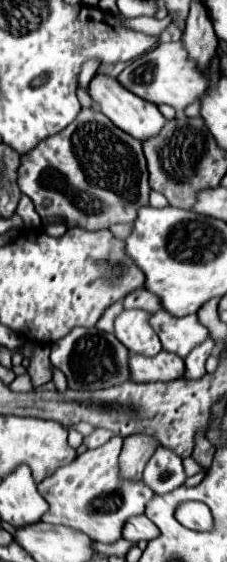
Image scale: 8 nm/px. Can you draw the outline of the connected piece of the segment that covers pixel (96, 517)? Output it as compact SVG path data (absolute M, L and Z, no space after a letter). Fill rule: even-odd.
M114 436L96 450L86 450L74 462L60 466L54 474L40 482L40 492L50 502L50 510L44 514L44 522L68 526L84 532L96 542L112 544L122 534L122 526L128 518L144 514L146 504L154 498L154 492L144 480L130 480L120 476L120 450L122 438Z

